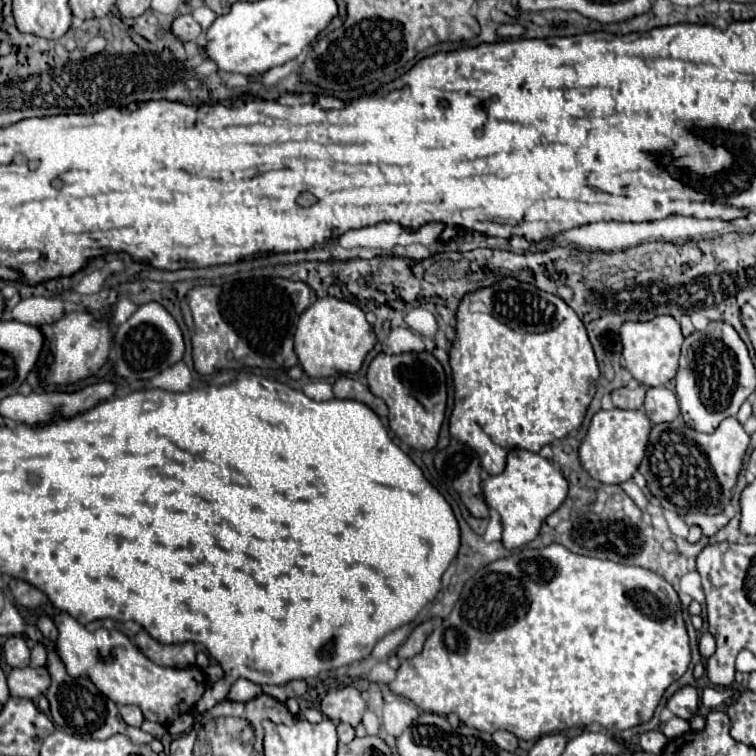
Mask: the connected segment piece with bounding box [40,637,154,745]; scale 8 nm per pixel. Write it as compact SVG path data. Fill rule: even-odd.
M46 637L40 639L40 643L46 645L46 651L48 651L48 661L46 661L46 669L50 673L50 687L46 691L46 699L50 703L50 715L52 715L52 721L68 735L80 735L82 739L108 739L110 735L116 735L116 733L122 733L126 737L130 737L132 743L150 743L154 737L150 733L144 733L140 727L130 727L126 725L122 719L120 719L120 713L118 713L118 707L106 697L102 695L100 691L96 691L98 687L86 679L86 677L70 677L64 669L64 663L62 659L58 657L56 649L54 649L54 643Z

